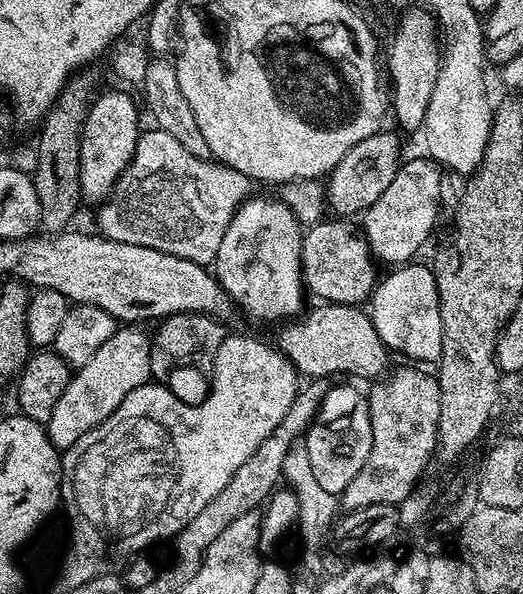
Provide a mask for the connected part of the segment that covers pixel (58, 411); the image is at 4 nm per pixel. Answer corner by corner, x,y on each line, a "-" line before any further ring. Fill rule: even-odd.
120,327
116,334
104,343
102,347
81,366
71,378
58,403
52,406
52,413
48,416
46,428
52,446
57,451
67,451
74,443
78,443
85,435
91,434
97,425
109,417
117,407
138,387
149,384
152,377
153,342
148,339
140,327

